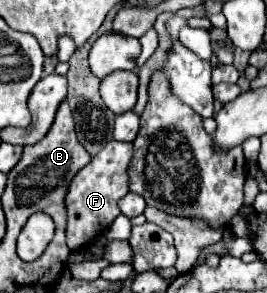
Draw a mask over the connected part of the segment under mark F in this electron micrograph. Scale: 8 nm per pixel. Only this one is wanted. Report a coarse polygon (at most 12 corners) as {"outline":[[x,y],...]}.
{"outline":[[109,141],[73,177],[67,247],[79,251],[121,215],[133,145]]}

